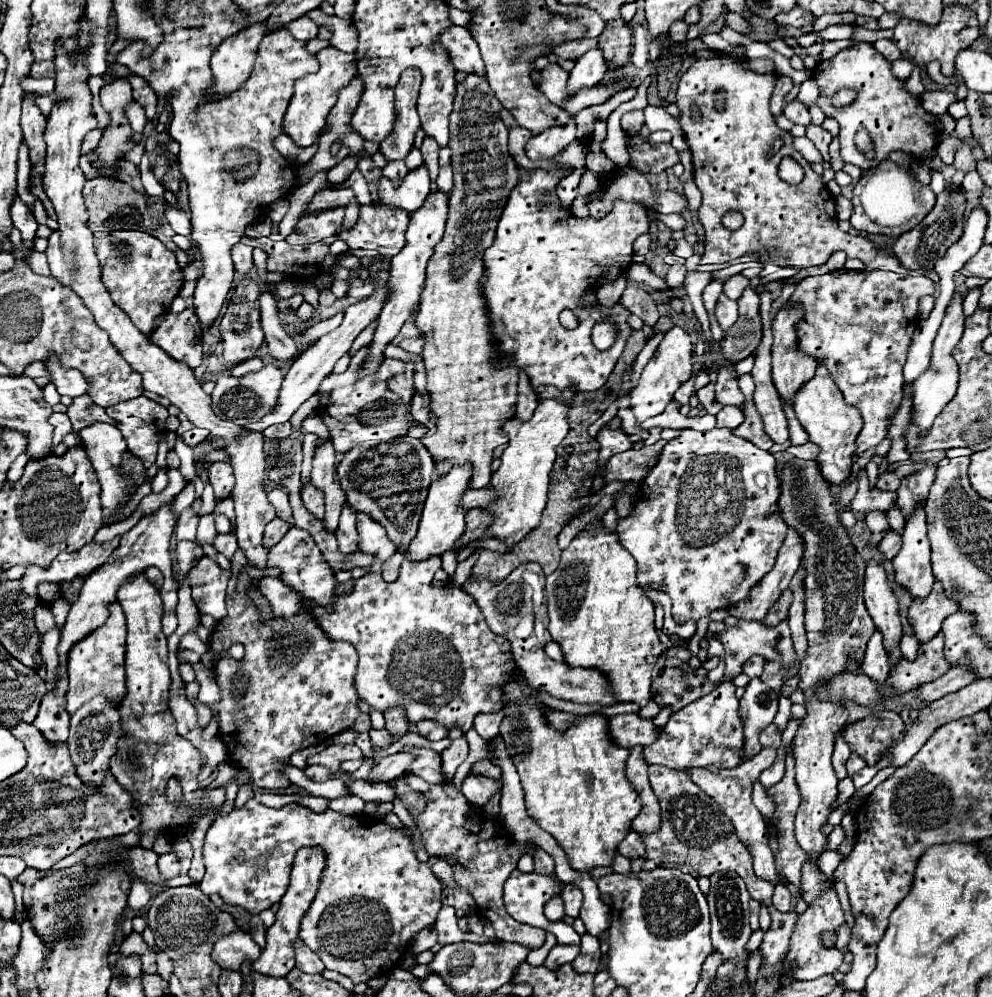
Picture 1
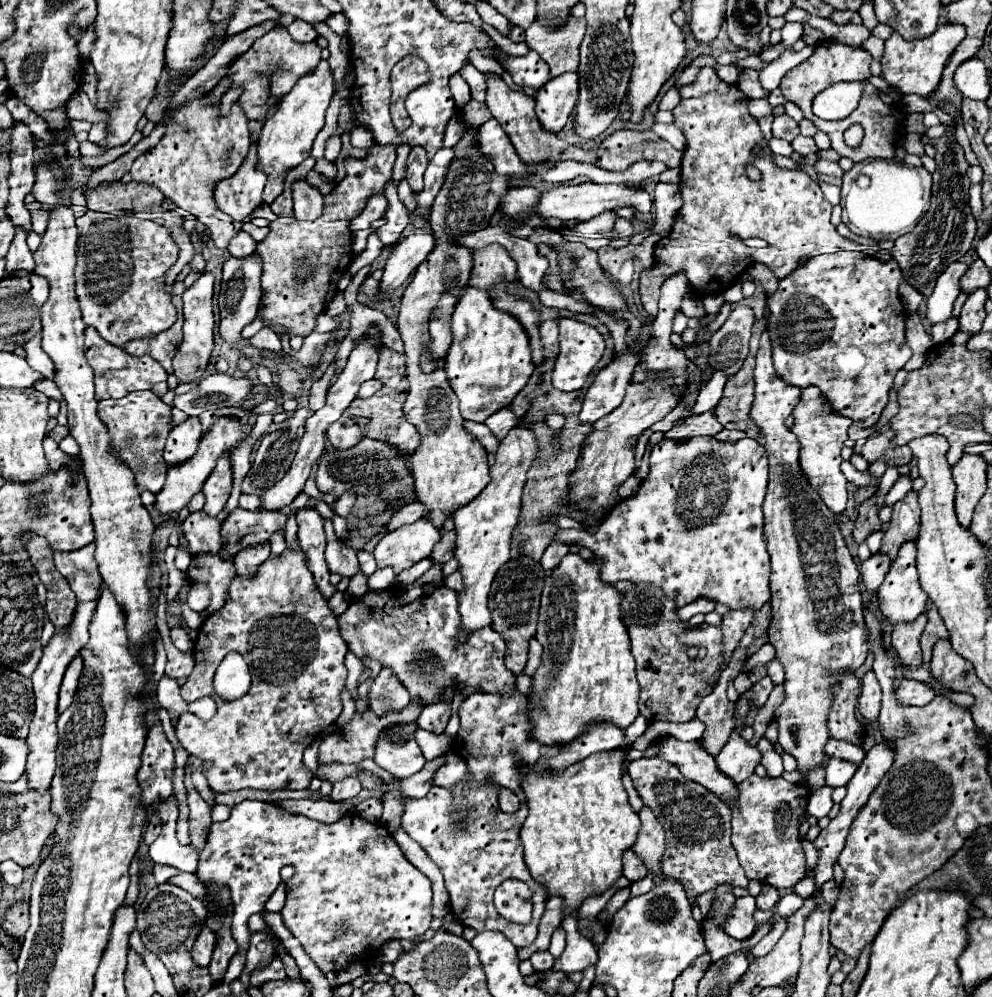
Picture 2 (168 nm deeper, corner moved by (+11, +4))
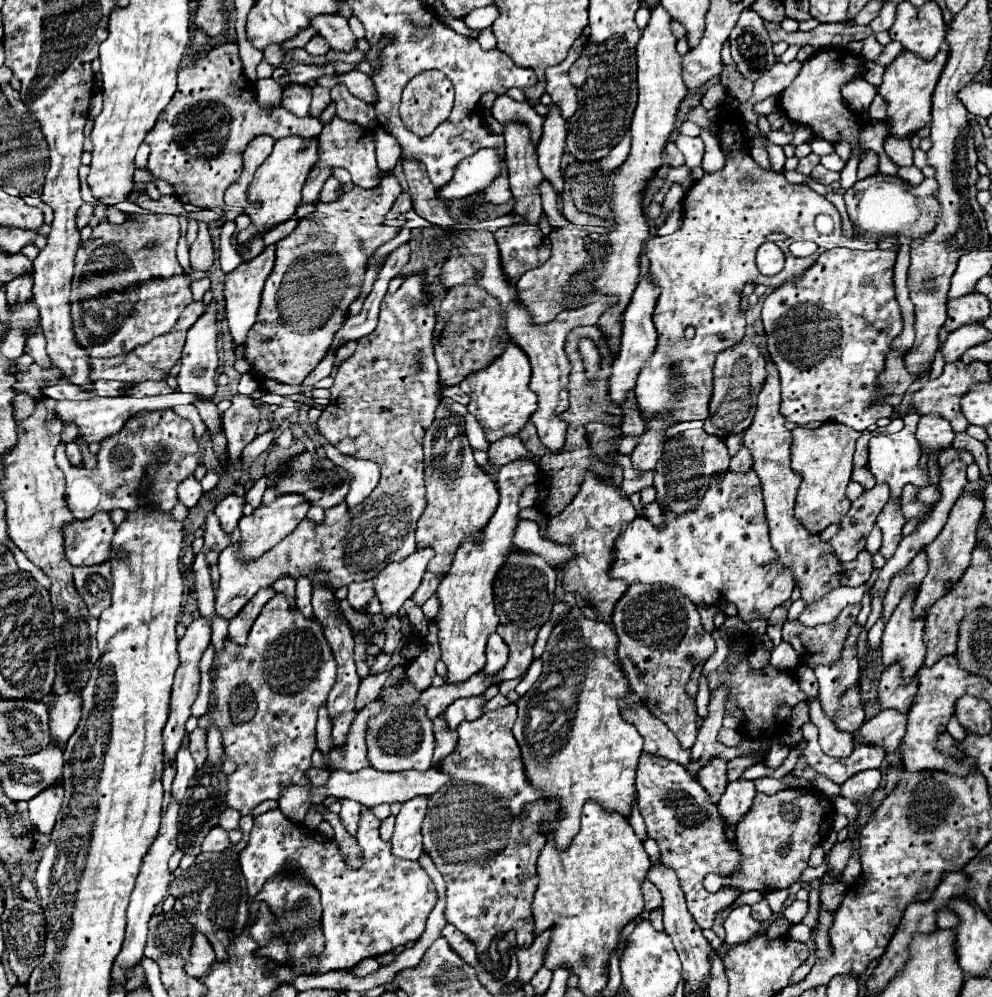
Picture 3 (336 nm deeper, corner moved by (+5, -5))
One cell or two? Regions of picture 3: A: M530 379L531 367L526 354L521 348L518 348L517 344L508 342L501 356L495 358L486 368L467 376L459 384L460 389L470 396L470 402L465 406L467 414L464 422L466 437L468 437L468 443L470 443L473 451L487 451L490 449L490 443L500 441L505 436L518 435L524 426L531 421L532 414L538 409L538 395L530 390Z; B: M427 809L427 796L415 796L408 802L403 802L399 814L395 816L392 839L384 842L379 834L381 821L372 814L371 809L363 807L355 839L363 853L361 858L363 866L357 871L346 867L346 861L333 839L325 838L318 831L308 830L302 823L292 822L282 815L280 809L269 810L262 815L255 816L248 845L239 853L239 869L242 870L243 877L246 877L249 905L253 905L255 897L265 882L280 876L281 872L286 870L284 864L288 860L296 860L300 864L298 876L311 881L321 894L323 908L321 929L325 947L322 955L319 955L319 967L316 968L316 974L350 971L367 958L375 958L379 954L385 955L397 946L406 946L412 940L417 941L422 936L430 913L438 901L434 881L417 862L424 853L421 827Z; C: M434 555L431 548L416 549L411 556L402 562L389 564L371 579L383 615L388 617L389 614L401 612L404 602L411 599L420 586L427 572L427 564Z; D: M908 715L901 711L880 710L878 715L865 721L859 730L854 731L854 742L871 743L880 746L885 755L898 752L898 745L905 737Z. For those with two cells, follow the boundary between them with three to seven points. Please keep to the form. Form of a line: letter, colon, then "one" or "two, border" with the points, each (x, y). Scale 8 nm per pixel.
A: two, border (467, 413), (469, 412), (475, 417), (485, 439), (489, 443)
B: two, border (391, 841), (390, 851), (394, 855), (416, 861)
C: one
D: one

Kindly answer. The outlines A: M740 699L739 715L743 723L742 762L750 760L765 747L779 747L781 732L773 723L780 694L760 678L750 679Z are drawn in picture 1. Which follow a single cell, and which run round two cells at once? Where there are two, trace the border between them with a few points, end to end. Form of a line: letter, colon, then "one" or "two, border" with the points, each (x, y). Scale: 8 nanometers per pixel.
A: two, border (772, 723), (758, 735), (758, 741), (762, 747)

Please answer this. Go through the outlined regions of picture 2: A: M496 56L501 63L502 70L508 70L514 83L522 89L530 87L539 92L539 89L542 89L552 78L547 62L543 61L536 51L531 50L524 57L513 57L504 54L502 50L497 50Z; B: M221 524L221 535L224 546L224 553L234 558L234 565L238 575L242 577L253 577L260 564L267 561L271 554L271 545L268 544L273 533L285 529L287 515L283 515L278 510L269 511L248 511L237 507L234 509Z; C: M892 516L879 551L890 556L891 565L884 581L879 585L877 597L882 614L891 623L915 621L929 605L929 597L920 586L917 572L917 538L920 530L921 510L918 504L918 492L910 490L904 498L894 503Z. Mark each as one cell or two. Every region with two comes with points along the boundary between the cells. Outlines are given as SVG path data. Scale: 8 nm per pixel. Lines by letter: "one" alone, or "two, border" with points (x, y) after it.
A: one
B: two, border (267, 543), (252, 544), (232, 556)
C: two, border (915, 541), (913, 539), (906, 540), (891, 560)

